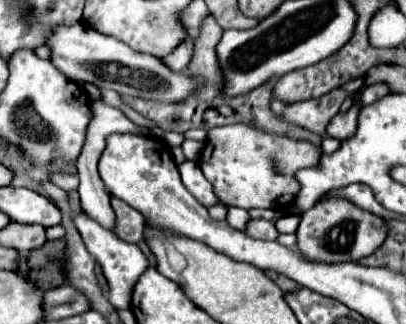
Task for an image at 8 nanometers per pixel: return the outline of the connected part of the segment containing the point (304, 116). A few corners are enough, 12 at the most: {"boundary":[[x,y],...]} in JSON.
{"boundary":[[341,89],[319,99],[286,106],[273,99],[280,117],[323,135],[349,93]]}

